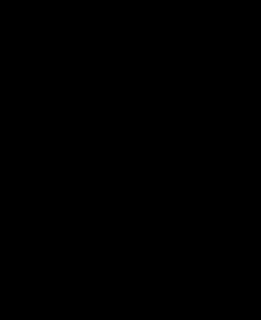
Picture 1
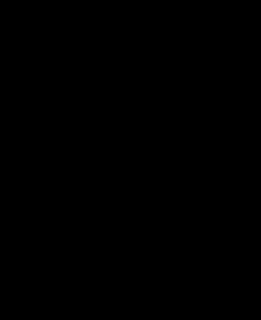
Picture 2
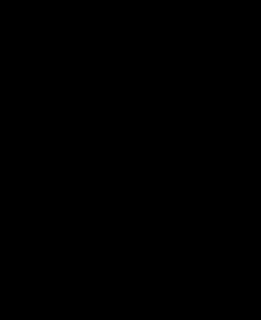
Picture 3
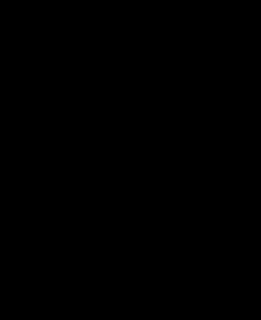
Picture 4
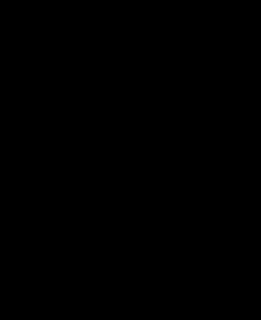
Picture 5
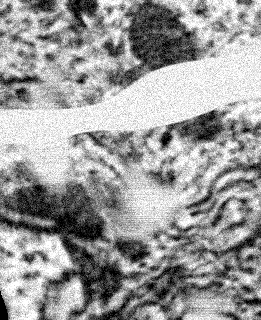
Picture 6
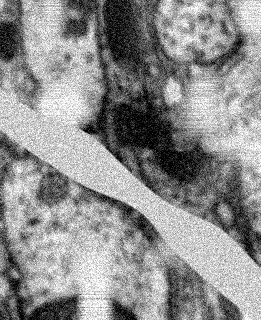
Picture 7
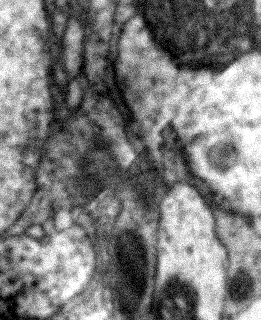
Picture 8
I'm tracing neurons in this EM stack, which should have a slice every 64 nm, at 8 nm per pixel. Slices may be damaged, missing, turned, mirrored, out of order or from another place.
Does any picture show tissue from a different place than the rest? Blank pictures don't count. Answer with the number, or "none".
6

